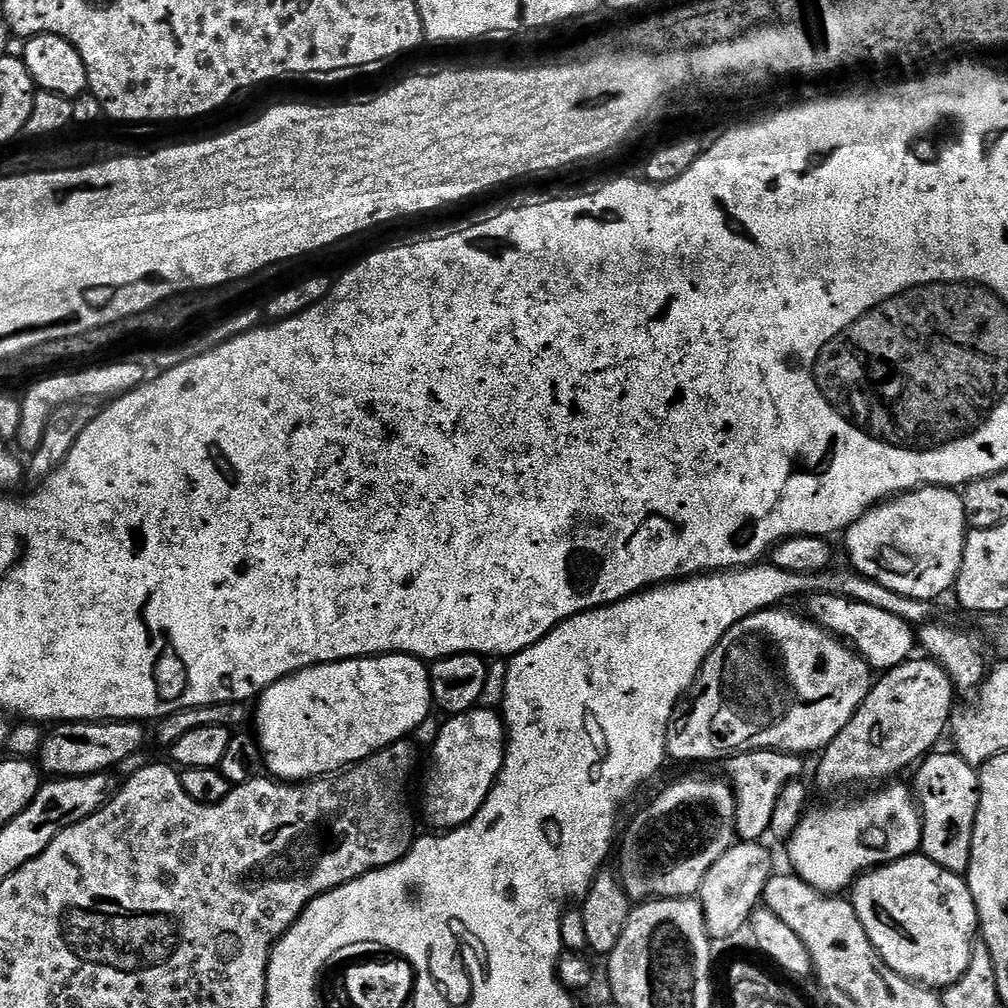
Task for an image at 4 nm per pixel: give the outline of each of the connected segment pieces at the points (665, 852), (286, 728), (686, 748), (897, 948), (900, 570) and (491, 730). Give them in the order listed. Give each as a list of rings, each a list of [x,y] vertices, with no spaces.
[[[727,779],[721,780],[680,780],[677,784],[669,786],[665,792],[660,792],[656,796],[656,801],[649,808],[644,808],[632,820],[632,825],[628,828],[628,833],[624,836],[624,846],[620,850],[620,868],[618,867],[618,875],[621,884],[623,884],[629,900],[633,902],[643,902],[645,900],[673,900],[679,896],[695,897],[700,891],[702,882],[706,878],[706,874],[710,870],[710,866],[714,866],[714,862],[718,862],[718,858],[722,858],[722,854],[726,854],[726,850],[730,850],[732,845],[737,843],[736,835],[736,794],[732,790],[731,783]]]
[[[394,652],[362,656],[358,660],[339,660],[333,664],[315,664],[313,668],[303,668],[274,682],[260,693],[254,704],[254,735],[260,741],[265,769],[280,782],[319,780],[322,776],[359,765],[367,756],[411,737],[411,732],[434,708],[428,669],[425,661]]]
[[[773,606],[747,616],[724,635],[668,723],[667,755],[671,759],[723,761],[737,752],[761,750],[816,754],[842,734],[842,726],[854,718],[872,688],[873,669],[839,636],[801,616],[787,612],[784,606]]]
[[[913,854],[901,860],[895,860],[892,864],[885,864],[864,873],[852,885],[850,899],[858,918],[862,922],[862,926],[866,930],[866,934],[870,938],[870,942],[876,947],[878,954],[886,962],[886,966],[890,966],[890,970],[902,974],[907,980],[915,980],[917,984],[933,990],[949,988],[954,982],[958,982],[962,978],[962,974],[966,974],[966,970],[970,966],[970,958],[974,954],[978,943],[980,919],[978,918],[978,910],[974,906],[974,894],[970,894],[970,886],[961,873],[946,870],[942,866],[938,866],[938,862],[934,862],[930,857],[923,854]]]
[[[925,486],[913,488],[911,492],[891,497],[859,516],[843,533],[842,539],[848,547],[851,567],[868,580],[886,586],[906,598],[936,602],[943,592],[953,591],[962,566],[964,538],[970,529],[964,511],[962,498],[956,488]]]
[[[477,706],[457,716],[448,716],[445,721],[432,748],[432,769],[428,772],[428,785],[424,788],[424,816],[436,830],[461,828],[474,818],[474,814],[478,814],[504,768],[504,750],[508,747],[508,733],[499,711]]]

